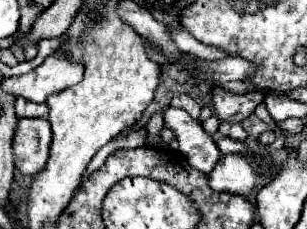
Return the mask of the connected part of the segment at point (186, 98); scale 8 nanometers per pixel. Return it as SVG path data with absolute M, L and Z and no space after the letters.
M176 95L172 101L170 101L170 107L178 107L178 109L184 109L190 113L190 117L198 119L200 115L200 105L190 97L190 95Z

